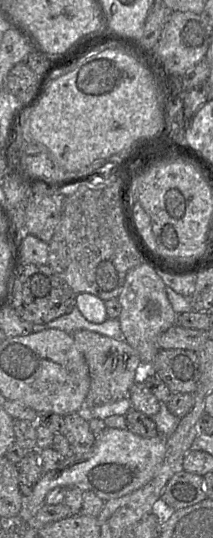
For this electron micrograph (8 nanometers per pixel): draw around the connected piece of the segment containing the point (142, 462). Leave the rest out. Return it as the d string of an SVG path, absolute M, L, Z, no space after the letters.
M106 427L102 434L95 437L92 449L84 454L73 454L65 457L64 465L56 470L44 472L35 484L31 494L23 497L23 506L19 518L23 521L34 521L36 511L45 503L47 494L56 487L79 487L96 494L103 501L125 496L148 483L155 475L166 453L166 439L157 435L152 438L144 438L134 434L128 429Z

